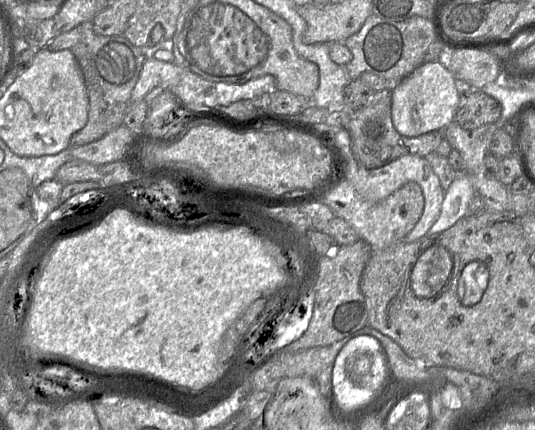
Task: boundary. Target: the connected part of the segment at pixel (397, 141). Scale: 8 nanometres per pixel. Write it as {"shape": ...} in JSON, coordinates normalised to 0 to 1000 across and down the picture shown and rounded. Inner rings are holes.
{"shape":[[[731,209],[699,216],[695,228],[665,256],[654,256],[656,279],[650,305],[658,328],[658,353],[686,393],[701,393],[725,381],[746,363],[766,358],[794,365],[813,351],[828,326],[828,307],[800,307],[779,319],[750,314],[731,274]]]}

